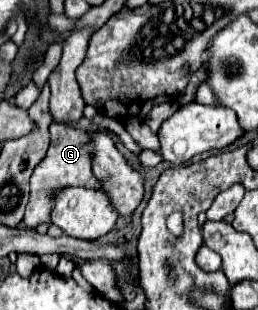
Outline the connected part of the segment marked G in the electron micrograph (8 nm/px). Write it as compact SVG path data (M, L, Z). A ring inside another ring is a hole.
M53 122L49 126L49 136L51 136L49 152L31 176L31 198L23 218L27 228L37 228L43 222L51 224L49 214L53 210L53 194L57 194L57 190L63 190L65 186L83 186L91 190L101 190L101 182L93 176L93 170L91 170L91 160L93 160L91 134L79 128L71 128L69 124Z

